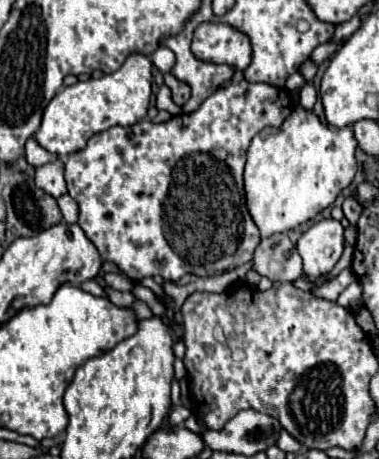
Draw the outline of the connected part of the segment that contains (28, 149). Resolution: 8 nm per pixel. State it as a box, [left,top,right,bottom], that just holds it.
[25,138,55,166]

